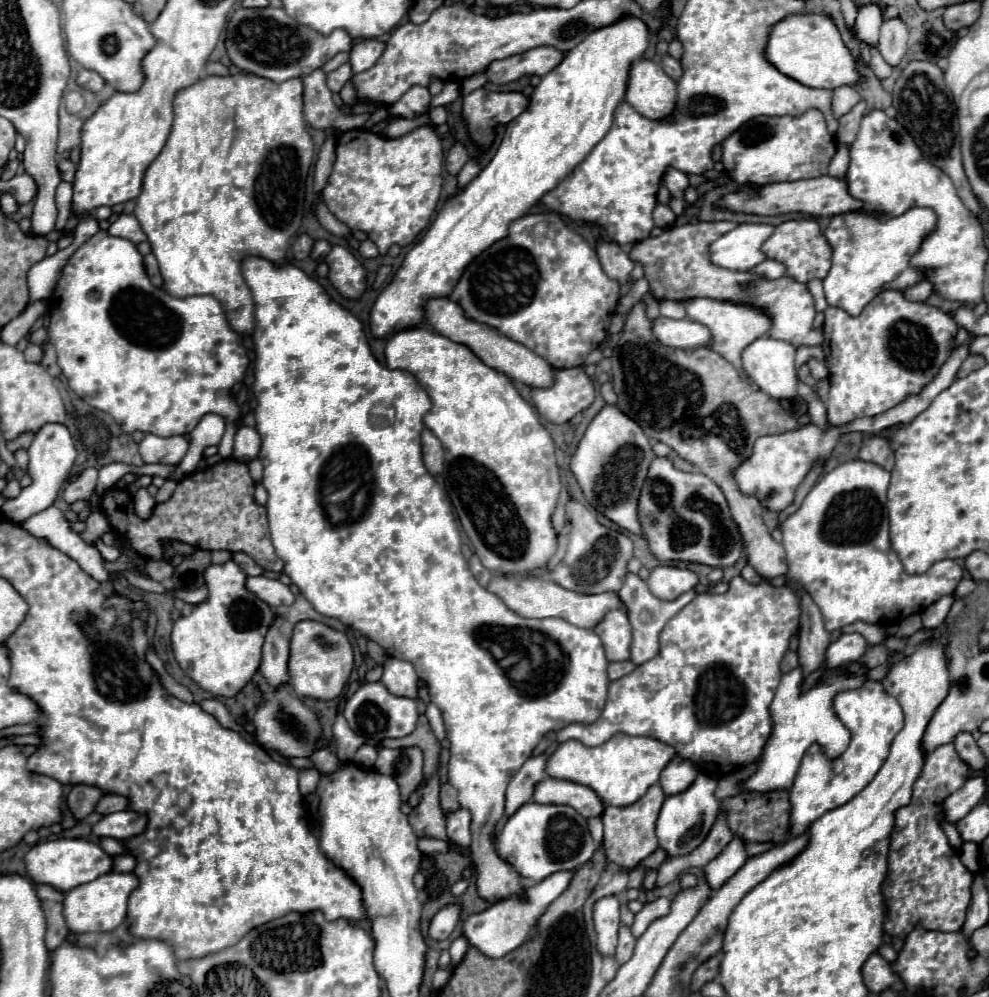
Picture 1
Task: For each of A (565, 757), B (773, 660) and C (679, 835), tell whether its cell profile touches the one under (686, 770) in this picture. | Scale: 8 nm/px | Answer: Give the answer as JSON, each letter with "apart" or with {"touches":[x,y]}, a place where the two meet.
{"A":{"touches":[664,767]},"B":{"touches":[689,760]},"C":{"touches":[684,788]}}

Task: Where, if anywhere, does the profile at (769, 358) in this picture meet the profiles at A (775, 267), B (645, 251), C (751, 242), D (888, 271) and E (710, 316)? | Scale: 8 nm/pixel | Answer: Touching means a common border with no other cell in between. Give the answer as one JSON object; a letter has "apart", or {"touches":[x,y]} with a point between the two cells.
{"A":"apart","B":{"touches":[781,339]},"C":"apart","D":"apart","E":{"touches":[746,347]}}

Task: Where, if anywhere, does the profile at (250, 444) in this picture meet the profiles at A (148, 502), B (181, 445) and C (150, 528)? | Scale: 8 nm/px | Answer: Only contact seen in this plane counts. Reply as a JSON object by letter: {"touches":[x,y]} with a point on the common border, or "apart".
{"A":"apart","B":"apart","C":{"touches":[239,459]}}

